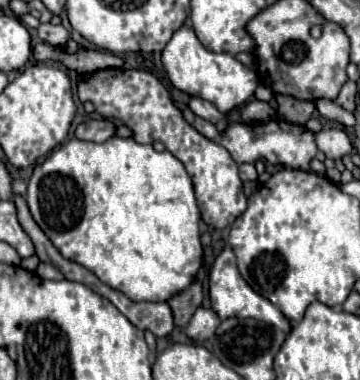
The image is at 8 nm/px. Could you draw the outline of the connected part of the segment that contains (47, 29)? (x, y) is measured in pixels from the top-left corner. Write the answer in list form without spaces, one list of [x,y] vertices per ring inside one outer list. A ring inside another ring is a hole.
[[[41,23],[39,25],[39,37],[49,43],[49,45],[59,45],[63,49],[67,49],[67,41],[69,41],[69,33],[63,25],[51,25],[51,23]]]

